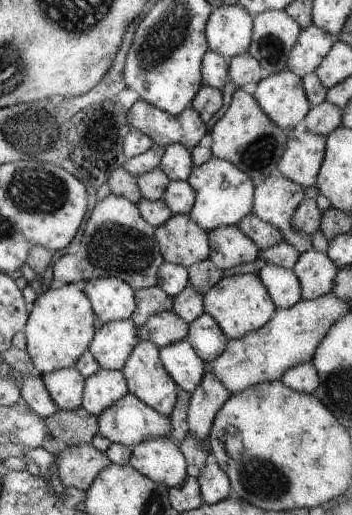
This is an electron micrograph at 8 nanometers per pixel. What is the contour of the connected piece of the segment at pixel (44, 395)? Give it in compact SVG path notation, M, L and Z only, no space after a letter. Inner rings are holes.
M23 376L23 386L21 387L20 395L21 401L25 402L43 419L55 415L60 410L55 405L41 377Z

